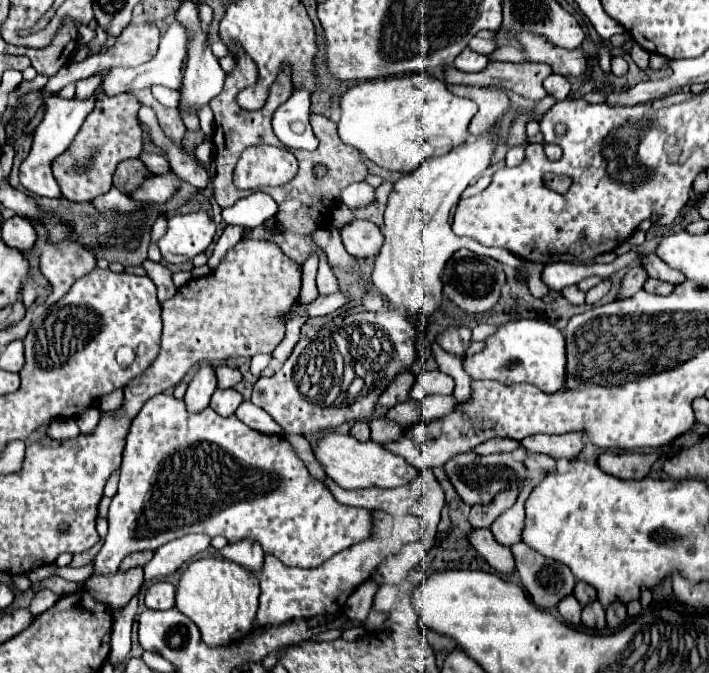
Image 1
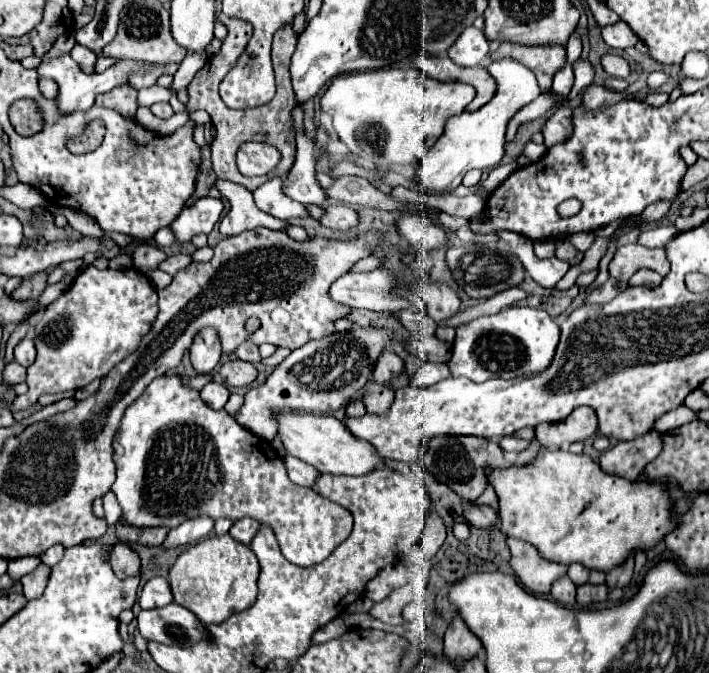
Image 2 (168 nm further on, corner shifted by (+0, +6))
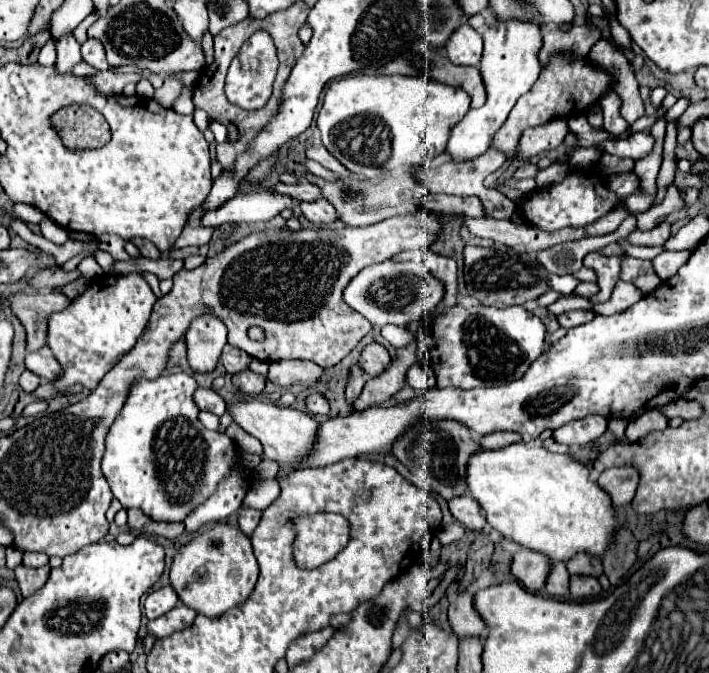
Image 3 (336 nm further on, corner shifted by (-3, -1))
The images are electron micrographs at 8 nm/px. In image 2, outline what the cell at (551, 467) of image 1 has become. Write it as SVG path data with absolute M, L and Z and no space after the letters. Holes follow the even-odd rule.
M505 436L505 438L499 440L499 446L503 450L507 450L507 452L523 452L527 448L527 444L529 442L523 440L523 438L519 438L519 436Z

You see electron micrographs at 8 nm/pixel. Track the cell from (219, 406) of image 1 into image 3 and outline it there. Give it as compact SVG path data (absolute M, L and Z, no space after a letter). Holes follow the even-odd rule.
M196 389L194 403L202 411L210 411L214 415L224 415L226 413L226 401L214 389Z

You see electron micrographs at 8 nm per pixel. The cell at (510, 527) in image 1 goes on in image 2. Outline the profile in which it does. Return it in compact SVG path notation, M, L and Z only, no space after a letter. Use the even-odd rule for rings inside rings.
M463 502L463 516L467 522L471 522L471 526L477 528L489 528L489 526L497 526L497 510L491 506L477 506L475 502Z

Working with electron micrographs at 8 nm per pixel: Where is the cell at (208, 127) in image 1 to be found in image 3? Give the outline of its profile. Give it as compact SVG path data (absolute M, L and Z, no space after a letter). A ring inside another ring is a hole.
M66 35L62 39L56 41L56 51L58 51L58 59L56 59L56 71L58 73L72 73L74 65L78 65L82 61L82 55L80 55L80 43L72 37L72 35Z

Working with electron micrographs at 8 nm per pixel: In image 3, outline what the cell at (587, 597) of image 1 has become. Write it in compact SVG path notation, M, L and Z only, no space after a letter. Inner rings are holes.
M578 553L570 563L566 563L570 575L590 575L590 577L600 577L602 575L602 563L600 559L594 559L586 553Z

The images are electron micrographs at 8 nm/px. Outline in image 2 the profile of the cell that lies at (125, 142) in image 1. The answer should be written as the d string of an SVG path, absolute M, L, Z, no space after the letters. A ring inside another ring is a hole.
M117 86L107 94L101 94L95 98L97 106L107 106L113 108L117 112L121 112L127 118L135 118L135 110L137 110L137 90L129 88L129 86Z

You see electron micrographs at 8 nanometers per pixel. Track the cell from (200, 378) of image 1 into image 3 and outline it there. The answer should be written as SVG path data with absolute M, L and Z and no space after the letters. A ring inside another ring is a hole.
M214 315L192 321L186 333L188 363L196 373L212 373L226 345L226 325Z

